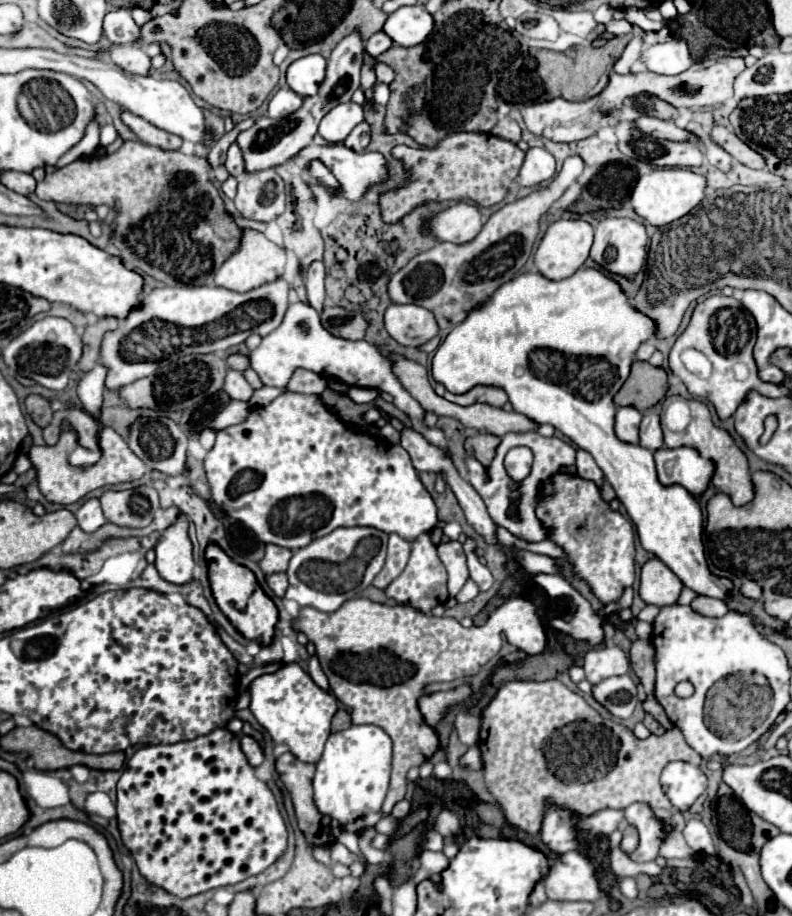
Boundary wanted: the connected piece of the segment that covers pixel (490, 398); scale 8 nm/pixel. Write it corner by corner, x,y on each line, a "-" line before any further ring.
474,387
466,395
450,395
444,393
444,399
456,405
472,405
472,403
486,403
490,407
504,407
508,403
508,395
498,387

